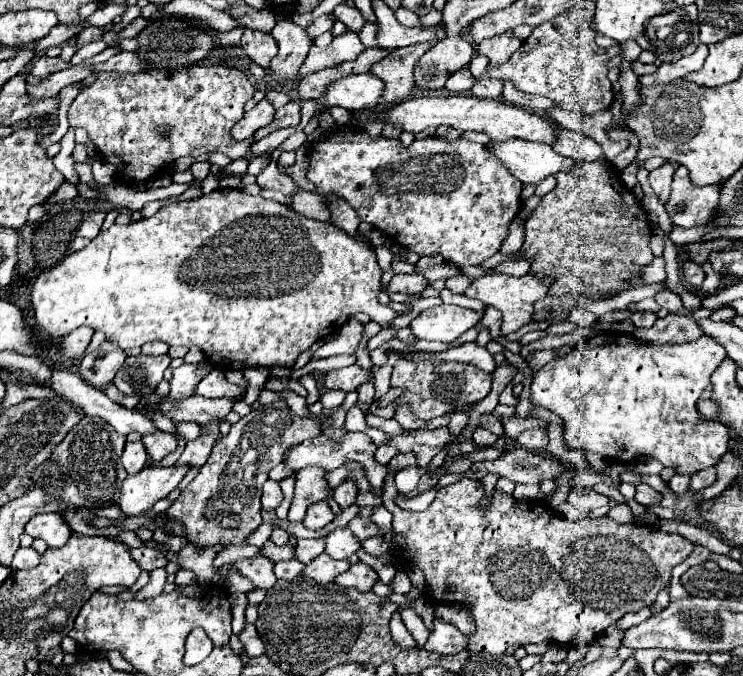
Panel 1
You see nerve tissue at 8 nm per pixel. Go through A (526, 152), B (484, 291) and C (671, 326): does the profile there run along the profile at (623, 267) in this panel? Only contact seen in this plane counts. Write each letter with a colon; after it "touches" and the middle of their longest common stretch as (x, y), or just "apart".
A: touches (567, 171)
B: touches (543, 277)
C: apart

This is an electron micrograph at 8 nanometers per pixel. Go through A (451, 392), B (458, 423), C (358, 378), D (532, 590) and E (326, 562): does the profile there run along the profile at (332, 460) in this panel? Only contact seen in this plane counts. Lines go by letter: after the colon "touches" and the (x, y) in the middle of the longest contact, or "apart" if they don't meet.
A: apart
B: apart
C: apart
D: touches (385, 477)
E: apart

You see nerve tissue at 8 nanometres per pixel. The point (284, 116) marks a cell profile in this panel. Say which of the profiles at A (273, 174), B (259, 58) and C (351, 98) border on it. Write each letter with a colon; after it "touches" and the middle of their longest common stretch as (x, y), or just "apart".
A: apart
B: apart
C: touches (300, 114)

